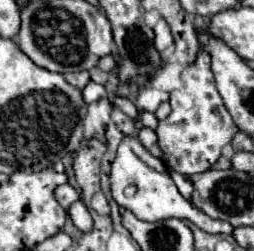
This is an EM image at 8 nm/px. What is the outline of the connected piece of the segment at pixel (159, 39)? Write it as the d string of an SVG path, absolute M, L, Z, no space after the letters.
M164 18L158 20L158 24L154 26L154 32L156 32L154 46L156 46L160 52L164 52L164 50L172 44L172 32L170 32L170 28L168 28L168 24L166 24Z

